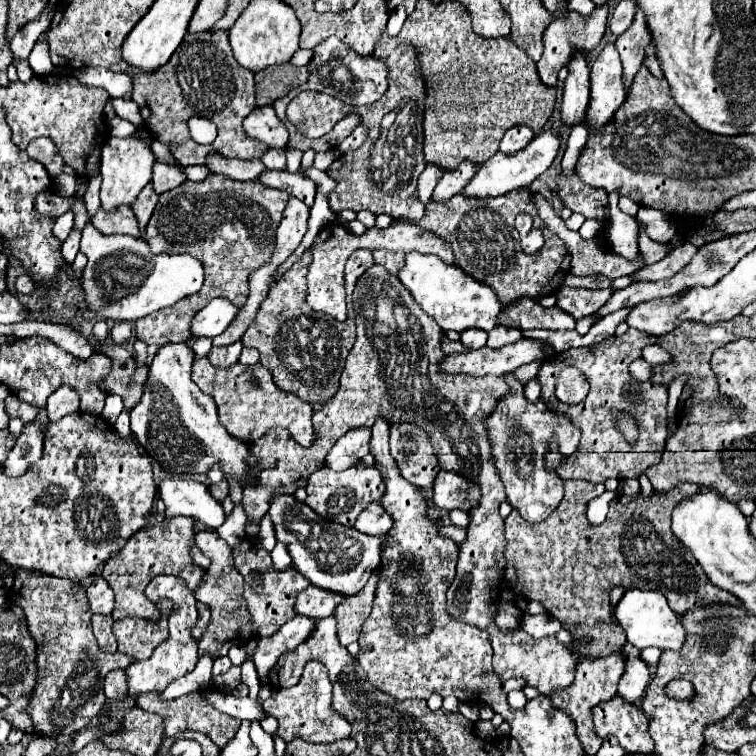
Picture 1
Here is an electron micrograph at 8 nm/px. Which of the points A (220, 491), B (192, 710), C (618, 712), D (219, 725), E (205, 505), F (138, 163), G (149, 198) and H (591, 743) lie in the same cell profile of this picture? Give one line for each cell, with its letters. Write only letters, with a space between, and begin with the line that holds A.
A
B D
C
E
F
G
H

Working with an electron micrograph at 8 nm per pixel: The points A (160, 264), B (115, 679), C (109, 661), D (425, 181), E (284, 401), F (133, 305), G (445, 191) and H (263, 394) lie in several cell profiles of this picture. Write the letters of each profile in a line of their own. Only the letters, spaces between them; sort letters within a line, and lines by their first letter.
A F
B
C
D
E H
G

